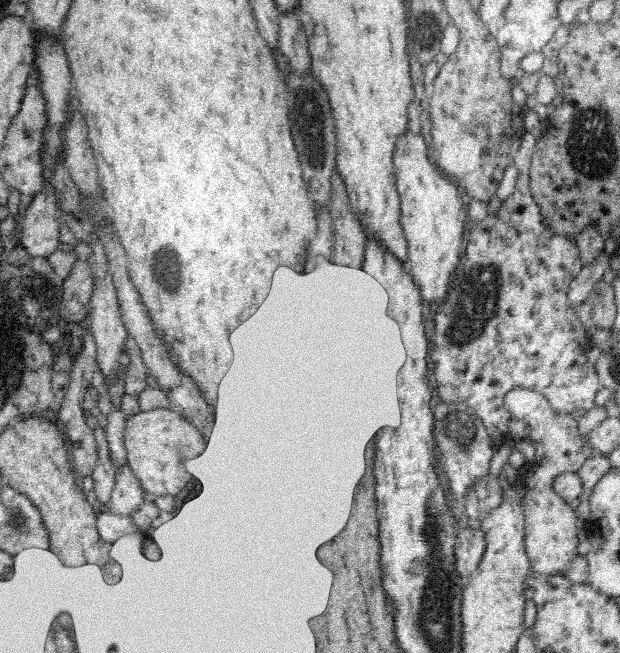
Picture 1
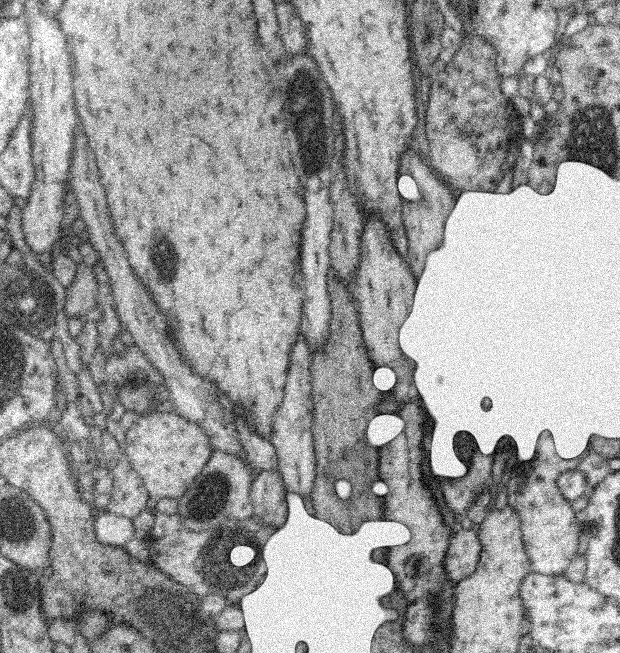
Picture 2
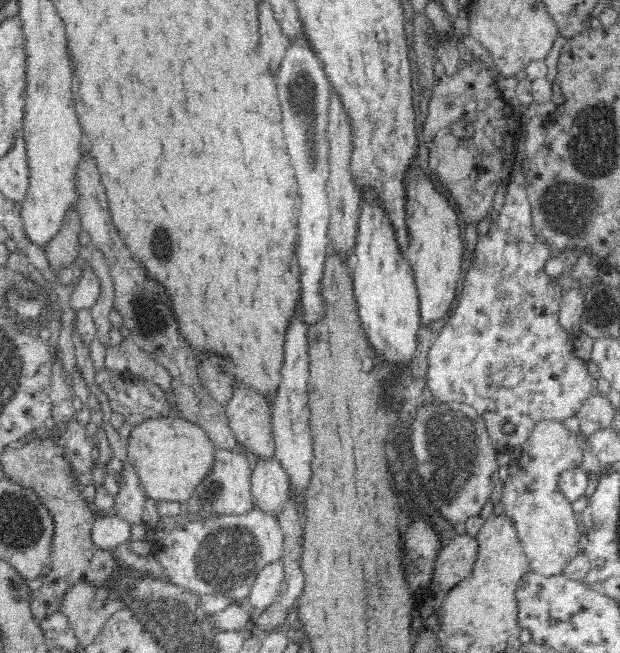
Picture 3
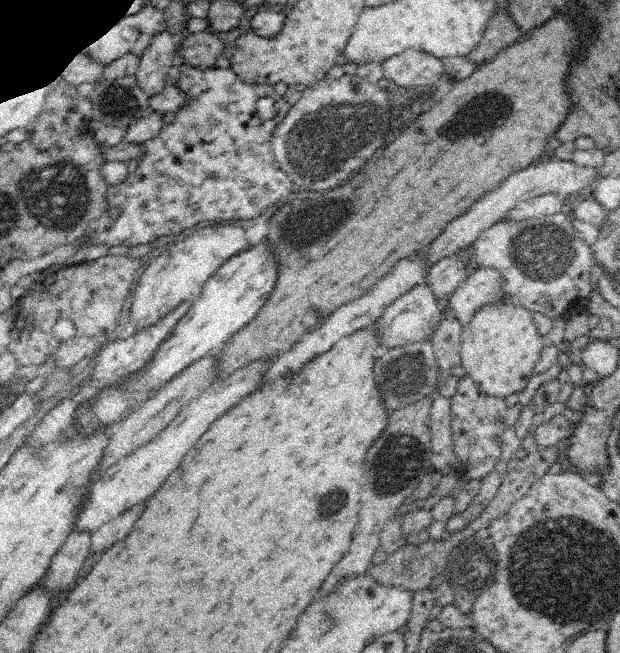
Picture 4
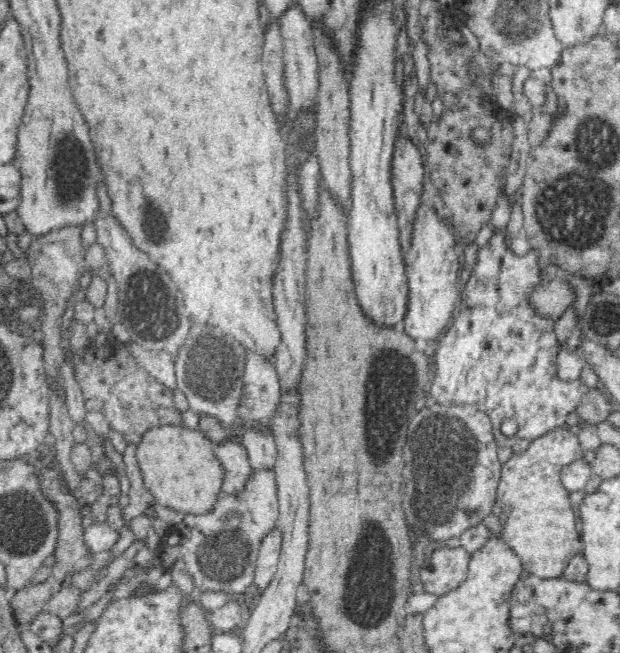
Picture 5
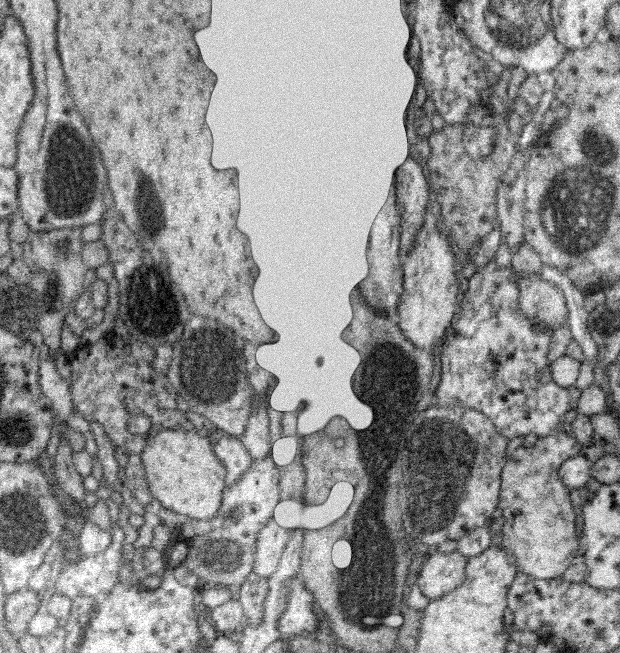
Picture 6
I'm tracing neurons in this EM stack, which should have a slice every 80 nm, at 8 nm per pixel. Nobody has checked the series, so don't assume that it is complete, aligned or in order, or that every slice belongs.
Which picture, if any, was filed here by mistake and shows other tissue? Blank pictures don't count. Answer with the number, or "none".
none

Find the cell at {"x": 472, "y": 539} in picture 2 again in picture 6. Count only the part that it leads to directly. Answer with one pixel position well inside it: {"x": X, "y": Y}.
{"x": 443, "y": 572}

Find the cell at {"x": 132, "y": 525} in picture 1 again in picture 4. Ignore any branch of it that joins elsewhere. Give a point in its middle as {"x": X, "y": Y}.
{"x": 601, "y": 358}

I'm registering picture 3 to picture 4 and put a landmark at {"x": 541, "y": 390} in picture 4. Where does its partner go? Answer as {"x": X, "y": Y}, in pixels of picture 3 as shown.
{"x": 117, "y": 468}

